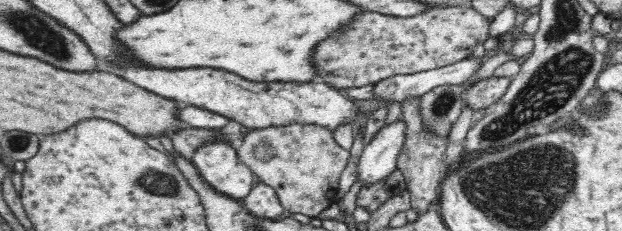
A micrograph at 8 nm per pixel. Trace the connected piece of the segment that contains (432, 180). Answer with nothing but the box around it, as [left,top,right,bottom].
[397,96,448,214]

